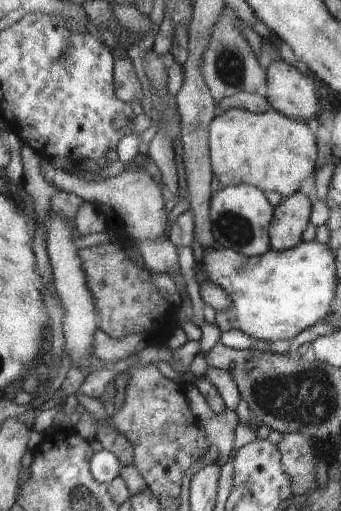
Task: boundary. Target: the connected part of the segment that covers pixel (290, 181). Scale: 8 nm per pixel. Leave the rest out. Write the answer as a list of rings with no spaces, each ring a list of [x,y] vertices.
[[[272,106],[263,113],[239,108],[224,112],[218,117],[214,116],[209,125],[209,153],[215,179],[220,181],[223,187],[239,184],[253,185],[263,191],[275,191],[283,197],[292,196],[295,191],[299,191],[299,185],[315,171],[315,161],[317,161],[317,143],[307,123],[285,117],[285,114],[273,109]]]

